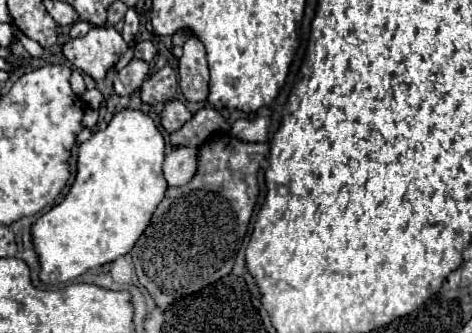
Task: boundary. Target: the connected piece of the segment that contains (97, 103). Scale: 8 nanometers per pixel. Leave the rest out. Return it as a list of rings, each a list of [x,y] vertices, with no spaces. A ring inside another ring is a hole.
[[[86,90],[86,92],[81,96],[81,100],[84,104],[85,102],[88,103],[86,104],[86,106],[88,106],[89,108],[99,110],[104,98],[97,90]]]

